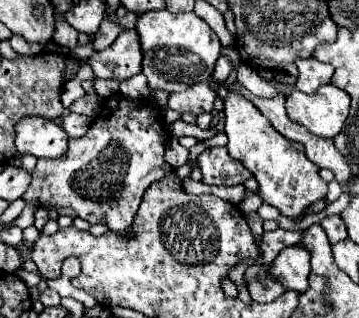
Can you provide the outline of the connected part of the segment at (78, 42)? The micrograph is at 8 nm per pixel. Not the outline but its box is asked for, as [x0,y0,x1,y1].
[53,18,89,50]

